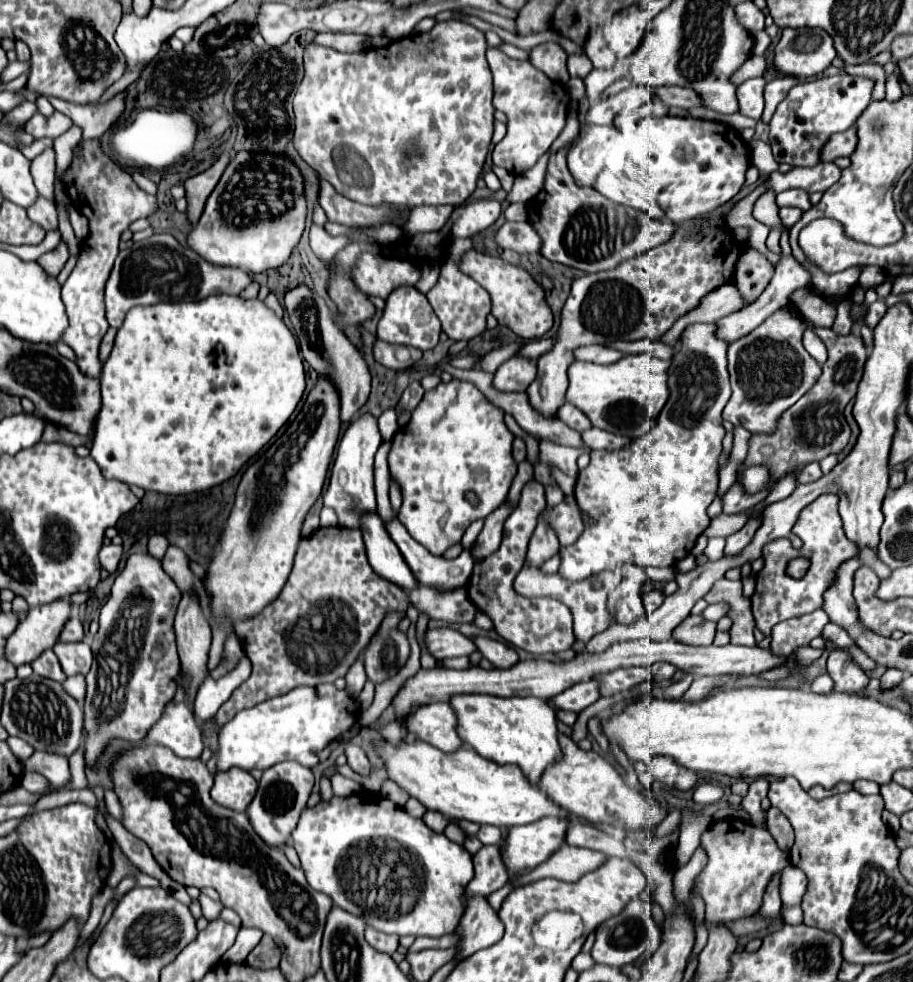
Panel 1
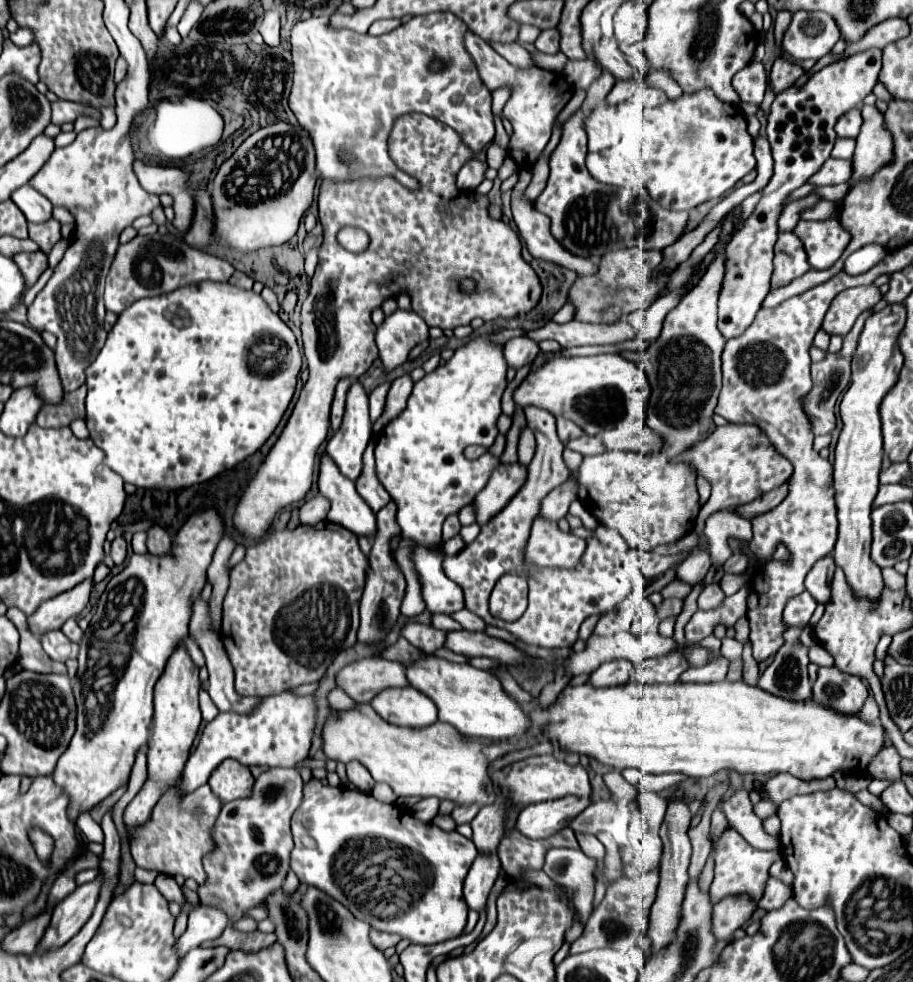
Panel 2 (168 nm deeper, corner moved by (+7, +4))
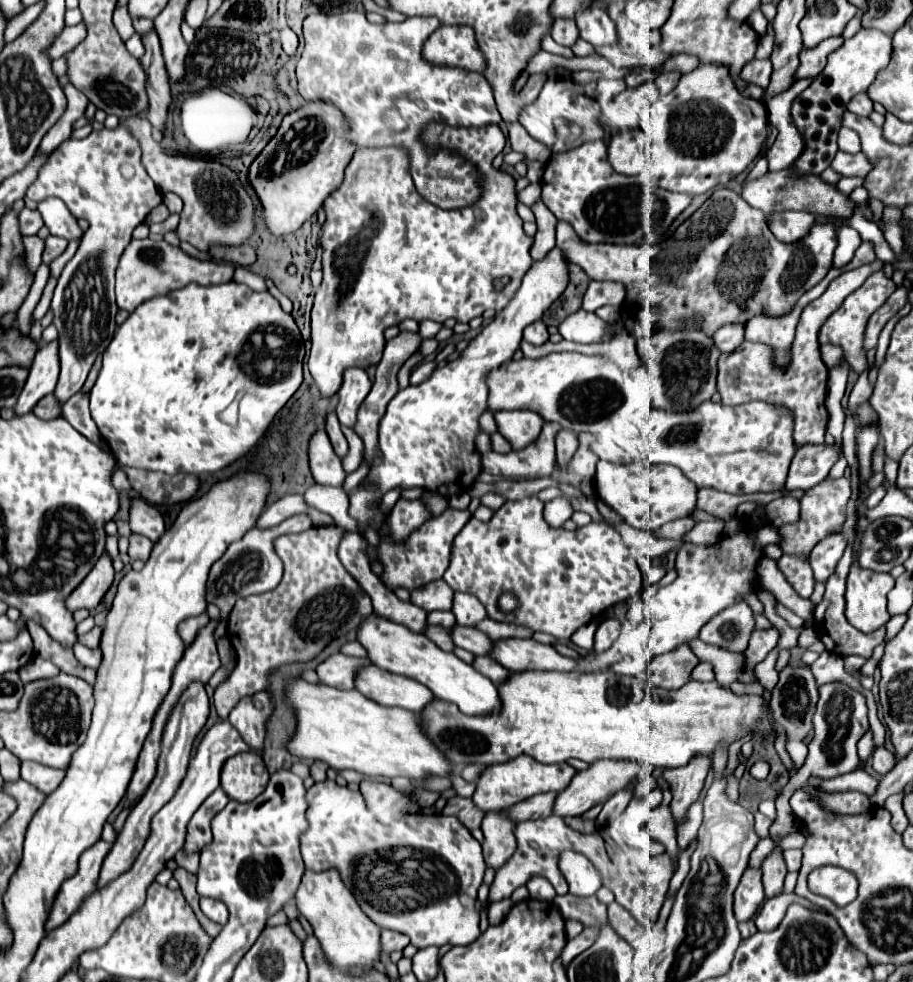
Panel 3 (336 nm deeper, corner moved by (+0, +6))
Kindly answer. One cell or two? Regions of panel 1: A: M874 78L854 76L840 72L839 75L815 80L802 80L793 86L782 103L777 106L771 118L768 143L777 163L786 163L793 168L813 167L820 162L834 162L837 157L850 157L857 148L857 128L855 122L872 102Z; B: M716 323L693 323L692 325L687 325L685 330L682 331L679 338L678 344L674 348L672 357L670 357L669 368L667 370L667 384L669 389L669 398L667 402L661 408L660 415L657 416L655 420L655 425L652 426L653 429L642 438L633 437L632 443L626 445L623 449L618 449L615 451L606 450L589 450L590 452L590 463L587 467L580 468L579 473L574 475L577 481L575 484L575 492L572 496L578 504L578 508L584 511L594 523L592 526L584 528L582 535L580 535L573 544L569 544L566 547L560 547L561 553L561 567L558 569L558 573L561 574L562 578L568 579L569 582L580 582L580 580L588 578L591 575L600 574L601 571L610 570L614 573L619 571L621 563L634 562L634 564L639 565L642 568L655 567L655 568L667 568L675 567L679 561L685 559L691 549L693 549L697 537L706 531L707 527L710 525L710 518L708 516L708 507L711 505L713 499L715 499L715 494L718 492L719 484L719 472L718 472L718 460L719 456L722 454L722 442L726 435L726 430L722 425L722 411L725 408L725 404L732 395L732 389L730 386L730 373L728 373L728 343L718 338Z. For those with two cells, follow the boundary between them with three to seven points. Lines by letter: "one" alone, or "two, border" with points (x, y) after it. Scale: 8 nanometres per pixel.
A: two, border (853, 125), (843, 131), (834, 133), (826, 141), (820, 150), (821, 161)
B: one

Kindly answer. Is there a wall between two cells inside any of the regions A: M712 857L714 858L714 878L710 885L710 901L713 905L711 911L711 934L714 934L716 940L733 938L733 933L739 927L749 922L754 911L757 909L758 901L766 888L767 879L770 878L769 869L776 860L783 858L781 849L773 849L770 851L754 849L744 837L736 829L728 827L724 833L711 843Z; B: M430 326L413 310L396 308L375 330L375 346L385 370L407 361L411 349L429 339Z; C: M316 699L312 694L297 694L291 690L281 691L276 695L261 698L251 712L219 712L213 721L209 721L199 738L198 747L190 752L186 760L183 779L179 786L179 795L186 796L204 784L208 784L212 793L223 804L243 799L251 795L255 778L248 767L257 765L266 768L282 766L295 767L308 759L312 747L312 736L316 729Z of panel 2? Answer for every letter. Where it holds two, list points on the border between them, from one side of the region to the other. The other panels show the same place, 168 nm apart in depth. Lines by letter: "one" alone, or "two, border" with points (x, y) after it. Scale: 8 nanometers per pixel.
A: two, border (756, 904), (746, 895), (736, 895), (726, 896), (713, 906)
B: one
C: two, border (247, 768), (234, 758), (228, 757), (209, 775), (207, 783)

